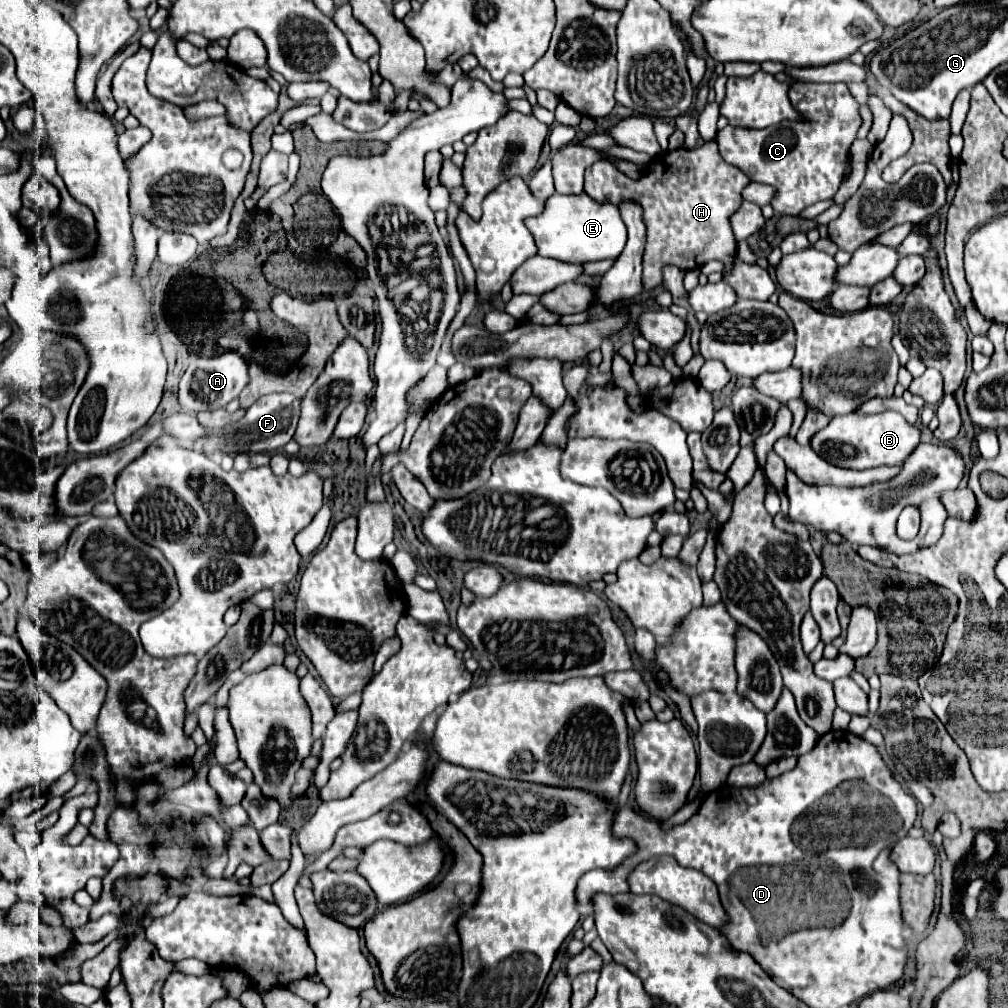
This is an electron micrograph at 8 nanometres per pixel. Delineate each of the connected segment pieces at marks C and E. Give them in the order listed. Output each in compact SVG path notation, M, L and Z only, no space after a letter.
M792 83L790 85L790 101L798 111L802 111L802 117L806 123L778 123L778 127L766 127L762 131L750 131L742 127L726 127L718 131L718 147L722 151L722 157L728 163L734 163L738 169L746 171L752 181L766 183L776 187L776 197L772 199L772 207L780 215L800 215L806 207L834 197L838 191L850 161L850 145L856 139L856 133L862 125L860 117L860 105L852 97L846 83Z
M554 193L546 201L546 209L542 215L534 219L526 219L536 243L538 253L554 259L562 259L568 263L588 263L600 259L616 259L626 245L626 225L622 221L620 209L614 203L600 203L590 199L586 193L578 195L560 195Z

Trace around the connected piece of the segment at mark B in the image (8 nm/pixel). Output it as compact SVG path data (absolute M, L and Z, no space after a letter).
M886 411L882 415L848 413L830 419L828 427L812 439L812 449L828 463L846 469L870 469L880 465L902 465L920 443L920 429L906 423L902 415Z

